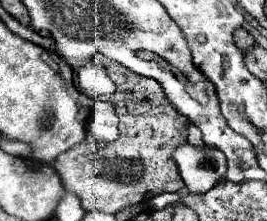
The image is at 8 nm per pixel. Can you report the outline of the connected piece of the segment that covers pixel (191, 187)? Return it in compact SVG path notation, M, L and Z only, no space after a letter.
M186 143L174 151L174 159L178 163L180 177L184 179L190 193L206 193L218 185L226 173L226 157L222 157L218 151L208 149L206 145L202 149L196 149Z

